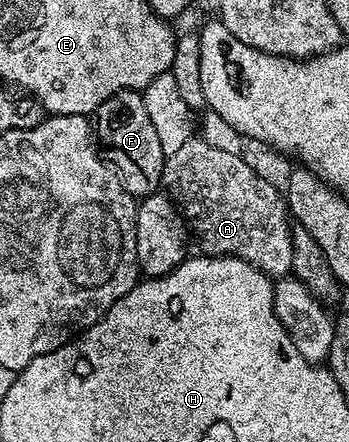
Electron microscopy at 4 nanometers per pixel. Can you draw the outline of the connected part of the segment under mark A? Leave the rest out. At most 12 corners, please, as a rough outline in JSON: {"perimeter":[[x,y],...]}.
{"perimeter":[[196,135],[162,188],[204,254],[291,273],[284,194]]}

